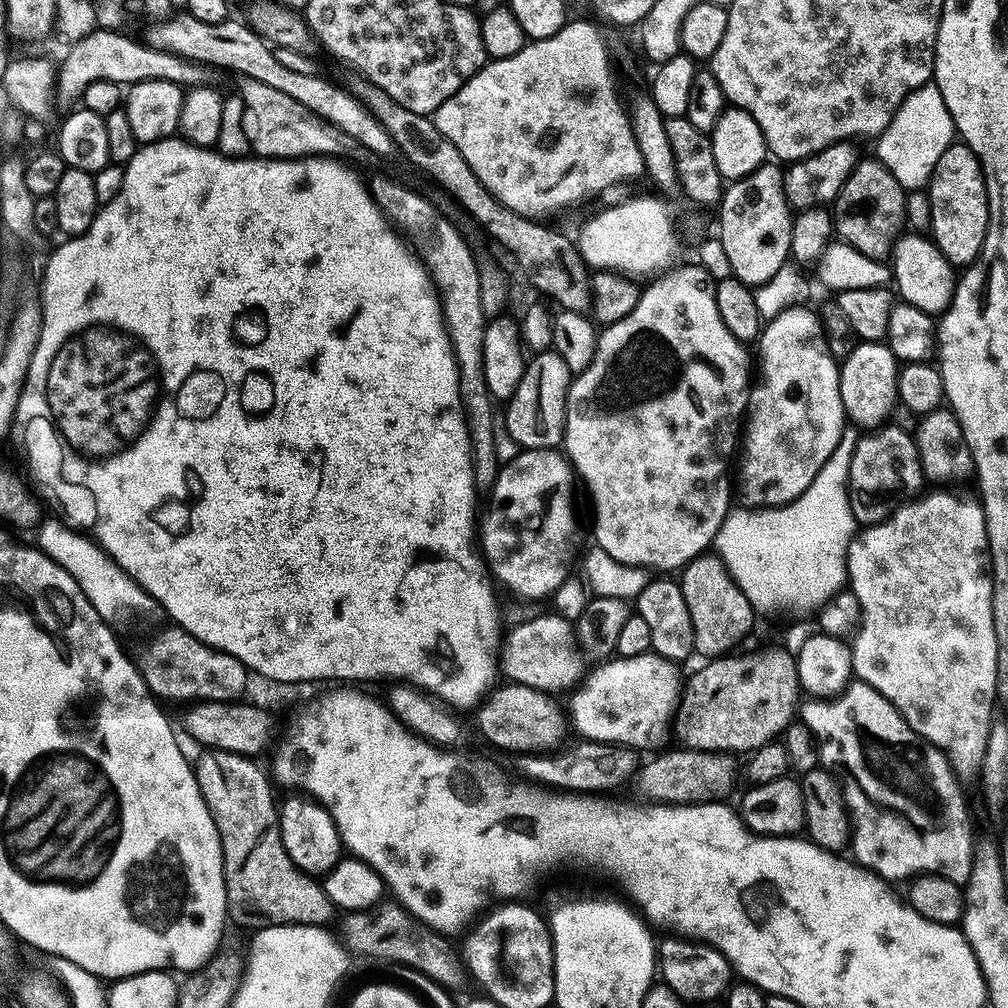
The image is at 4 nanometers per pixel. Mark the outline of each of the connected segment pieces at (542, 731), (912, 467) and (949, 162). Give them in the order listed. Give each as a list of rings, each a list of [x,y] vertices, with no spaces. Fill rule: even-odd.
[[[505,683],[497,687],[479,705],[475,713],[476,724],[480,732],[502,751],[516,752],[515,754],[548,754],[559,749],[564,739],[570,733],[570,720],[564,712],[555,704],[553,697],[546,692],[539,692],[525,684]]]
[[[884,426],[875,434],[864,434],[857,439],[854,458],[850,458],[848,479],[848,501],[857,525],[871,526],[885,519],[886,511],[882,505],[876,504],[883,496],[896,496],[899,492],[919,493],[919,488],[925,484],[920,451],[916,449],[913,433],[895,426]]]
[[[954,142],[945,150],[942,158],[938,158],[932,171],[932,178],[926,185],[926,191],[930,198],[930,214],[932,215],[930,236],[936,249],[954,266],[971,264],[984,249],[984,239],[988,233],[988,187],[984,181],[984,171],[979,158],[968,149],[967,144]]]

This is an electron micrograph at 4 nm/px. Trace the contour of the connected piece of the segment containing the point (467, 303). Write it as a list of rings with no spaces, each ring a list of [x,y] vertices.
[[[373,175],[369,191],[376,204],[385,215],[411,240],[415,249],[421,253],[425,267],[429,271],[437,291],[440,293],[444,324],[450,334],[459,366],[459,392],[464,405],[468,434],[472,442],[472,468],[475,470],[475,488],[477,493],[491,493],[500,461],[496,456],[496,438],[494,436],[493,397],[488,393],[484,372],[484,340],[487,319],[482,310],[479,274],[470,249],[457,231],[455,223],[435,207],[431,199],[384,177]]]

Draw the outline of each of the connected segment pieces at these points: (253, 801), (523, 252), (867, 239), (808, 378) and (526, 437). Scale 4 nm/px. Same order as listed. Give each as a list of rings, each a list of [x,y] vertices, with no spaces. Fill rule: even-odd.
[[[213,748],[201,753],[201,756],[194,760],[194,771],[198,790],[202,790],[202,798],[214,818],[214,826],[218,826],[224,859],[224,881],[231,915],[249,916],[252,920],[261,920],[259,923],[264,926],[269,924],[331,925],[332,915],[337,915],[338,909],[327,896],[323,883],[309,876],[307,872],[300,871],[300,867],[290,858],[290,854],[286,854],[278,823],[278,800],[272,797],[274,784],[269,773],[265,769],[264,773],[255,764],[257,762],[255,759],[240,756],[236,752]]]
[[[356,78],[350,92],[357,97],[361,104],[368,109],[370,114],[378,120],[380,125],[390,134],[393,145],[413,164],[421,168],[428,176],[437,180],[439,187],[443,189],[459,205],[465,213],[477,221],[483,231],[493,241],[495,239],[508,252],[516,255],[516,260],[528,271],[532,284],[544,296],[549,296],[563,311],[587,313],[592,307],[592,282],[590,269],[581,258],[577,245],[568,236],[560,232],[554,232],[547,228],[544,222],[519,216],[505,208],[499,200],[482,186],[482,182],[470,170],[466,158],[458,154],[458,146],[450,142],[438,130],[438,126],[428,116],[414,114],[414,110],[406,110],[406,106],[398,106],[386,90],[374,86],[374,82],[363,78]]]
[[[875,158],[861,159],[846,178],[834,201],[834,232],[843,243],[854,246],[862,254],[875,260],[893,255],[896,241],[906,228],[904,202],[906,190]]]
[[[797,306],[795,308],[787,308],[782,314],[778,314],[773,320],[767,321],[763,325],[762,331],[758,337],[758,345],[760,344],[760,381],[753,383],[750,388],[748,397],[748,407],[746,409],[746,427],[742,432],[742,452],[744,448],[745,460],[740,464],[740,488],[738,484],[738,496],[740,496],[745,505],[749,508],[775,508],[781,504],[788,504],[794,498],[798,498],[806,490],[806,486],[810,486],[810,482],[814,482],[814,474],[818,474],[818,470],[822,470],[822,466],[826,466],[826,462],[830,458],[830,454],[834,454],[834,450],[838,446],[838,442],[842,438],[846,427],[846,417],[844,415],[844,403],[842,402],[842,394],[840,393],[840,369],[838,362],[830,354],[828,349],[828,338],[824,334],[824,325],[815,311],[811,312],[808,306]]]
[[[554,350],[537,351],[532,357],[525,363],[524,373],[514,394],[506,401],[508,413],[504,416],[504,428],[508,431],[509,438],[520,444],[516,446],[521,449],[559,449],[564,442],[568,391],[574,374]]]

